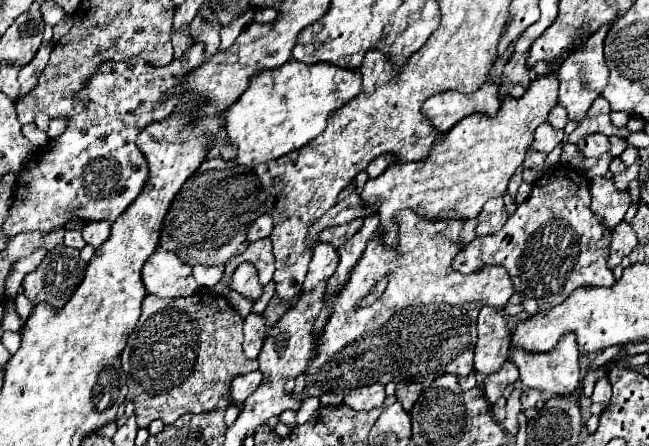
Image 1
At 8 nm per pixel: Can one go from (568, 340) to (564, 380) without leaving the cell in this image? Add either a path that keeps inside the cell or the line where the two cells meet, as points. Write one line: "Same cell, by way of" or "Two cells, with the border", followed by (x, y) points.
Same cell, by way of (570, 360)

